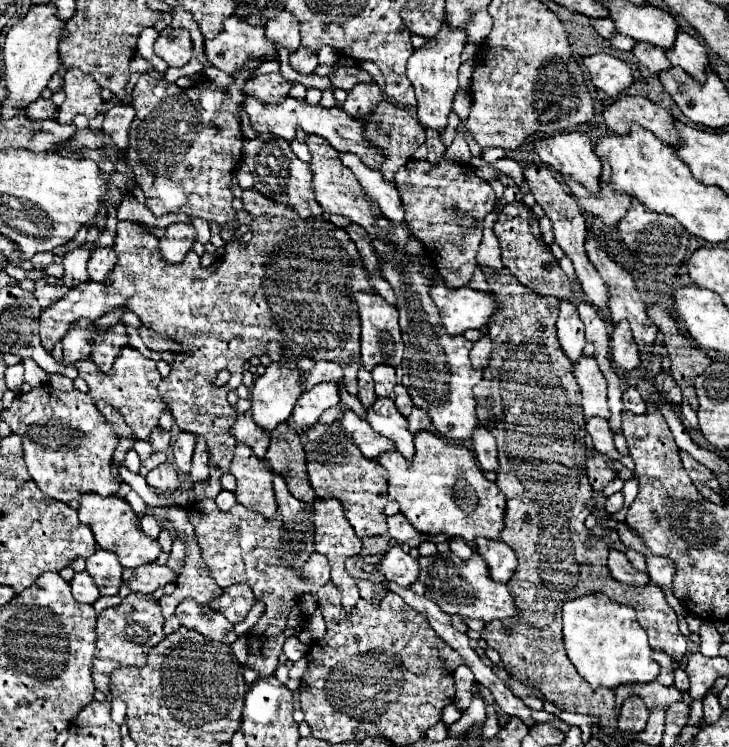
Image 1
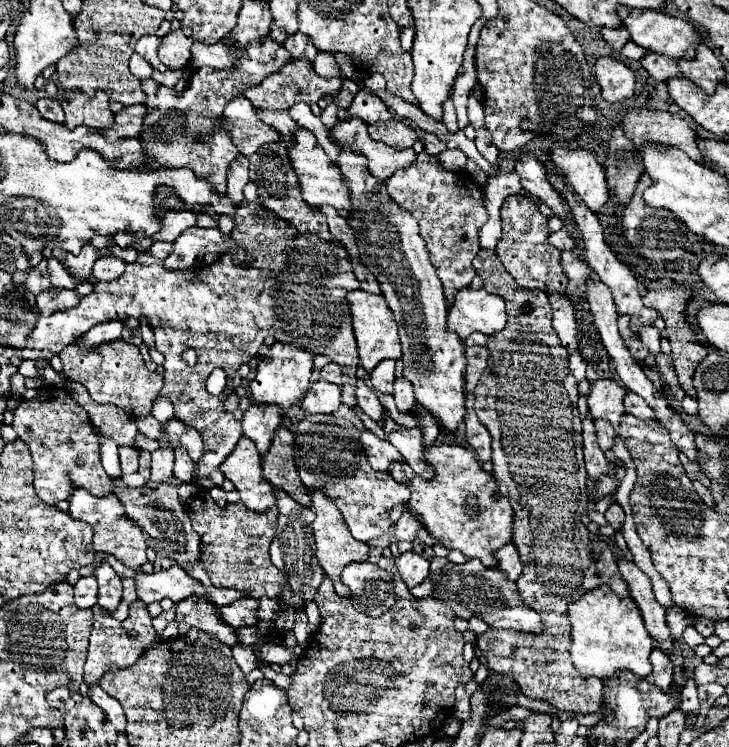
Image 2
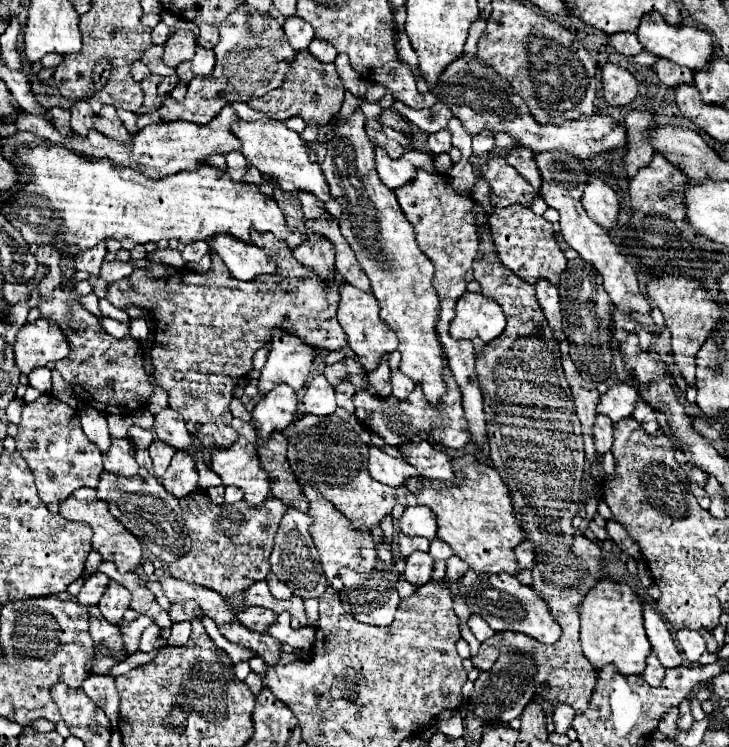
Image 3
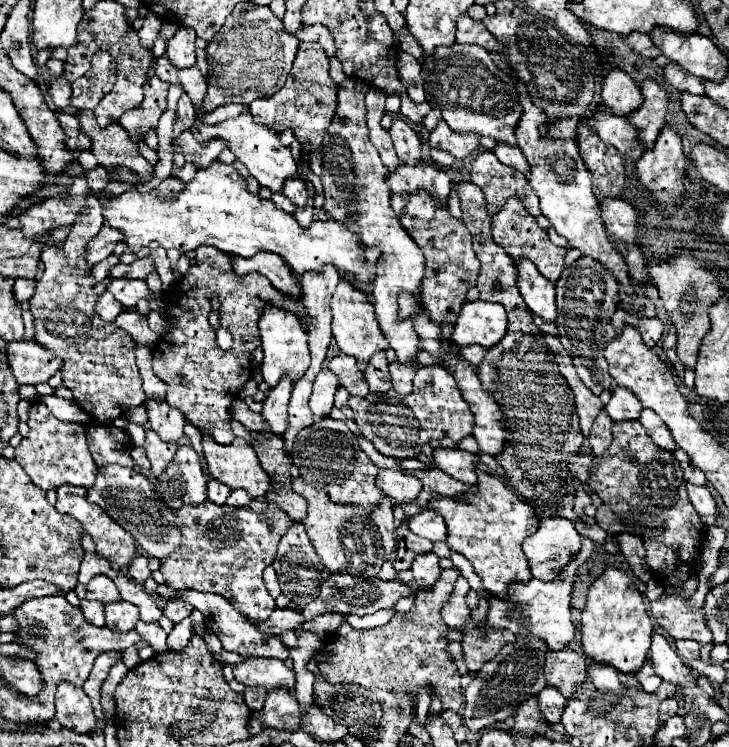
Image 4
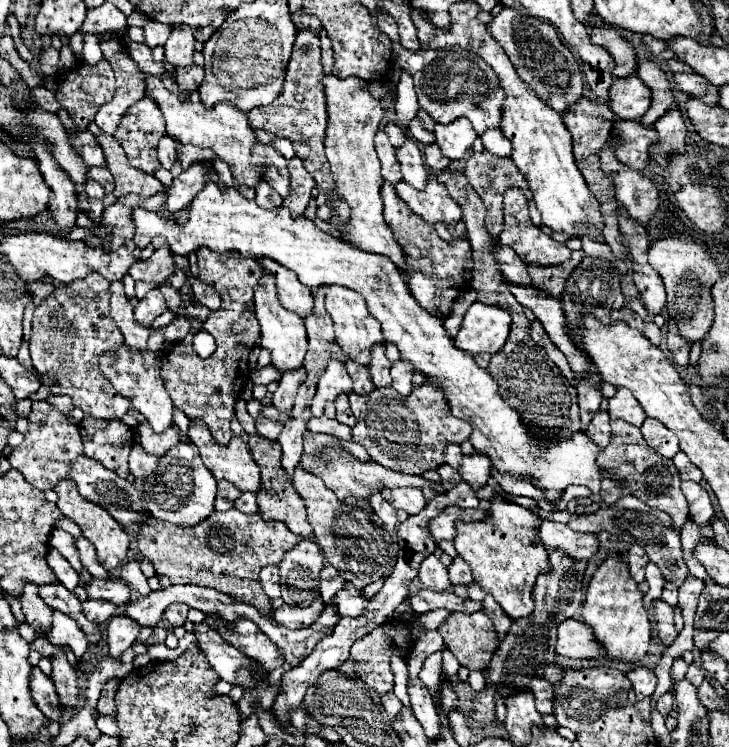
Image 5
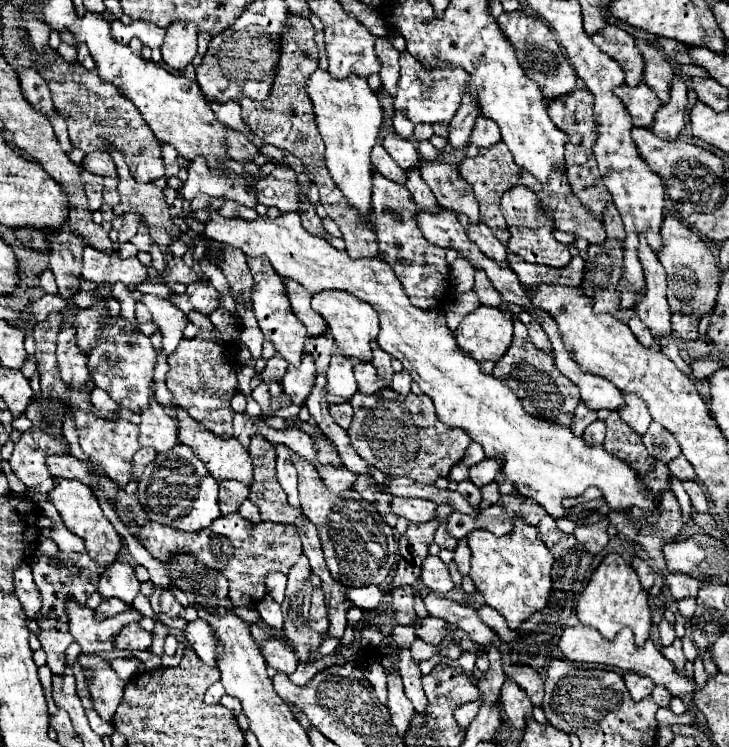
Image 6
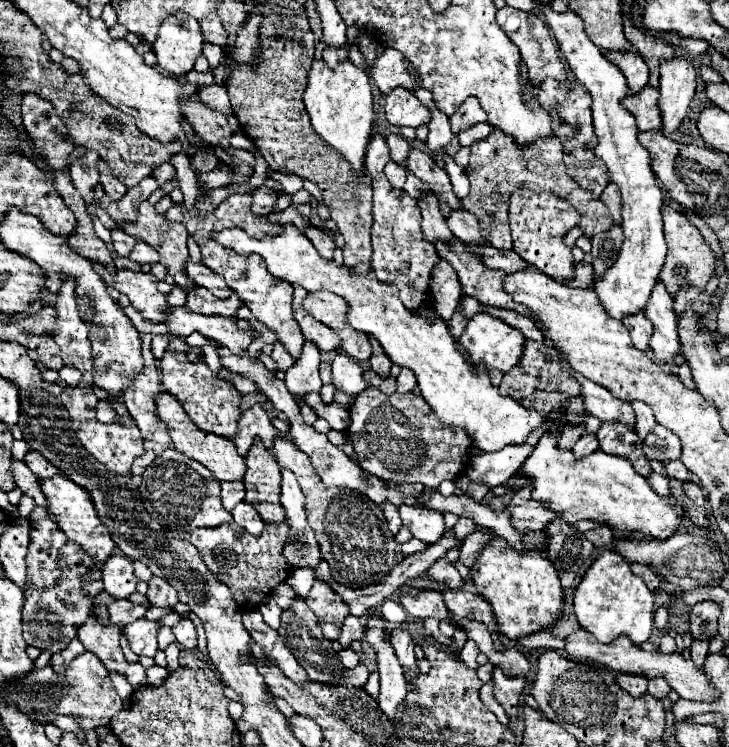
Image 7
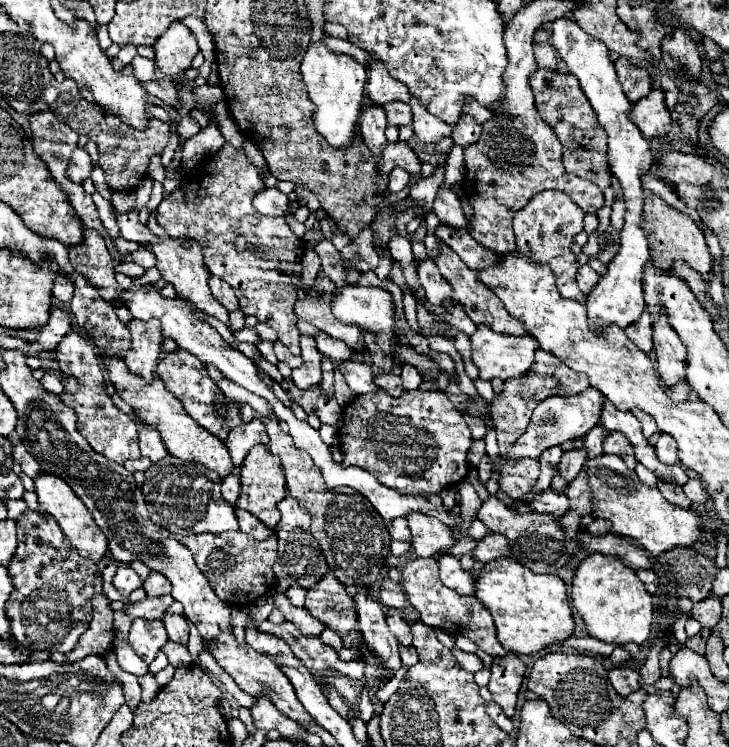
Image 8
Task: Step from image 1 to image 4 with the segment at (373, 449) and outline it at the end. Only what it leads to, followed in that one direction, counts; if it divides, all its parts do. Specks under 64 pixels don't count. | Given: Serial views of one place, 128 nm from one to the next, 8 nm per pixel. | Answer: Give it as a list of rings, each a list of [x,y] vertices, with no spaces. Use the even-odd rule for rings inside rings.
[[[380,468],[376,474],[376,486],[396,502],[414,502],[418,492],[422,490],[422,482],[406,474],[404,470],[388,470]]]

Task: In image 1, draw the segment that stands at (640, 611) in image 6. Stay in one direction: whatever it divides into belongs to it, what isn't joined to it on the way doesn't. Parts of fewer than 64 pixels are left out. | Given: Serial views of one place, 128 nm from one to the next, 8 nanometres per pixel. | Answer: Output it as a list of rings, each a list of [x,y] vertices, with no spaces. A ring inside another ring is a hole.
[[[590,594],[570,600],[562,606],[564,646],[576,672],[596,688],[618,688],[620,684],[646,684],[654,682],[660,666],[652,658],[652,648],[644,628],[636,620],[630,606],[612,602],[604,594]]]

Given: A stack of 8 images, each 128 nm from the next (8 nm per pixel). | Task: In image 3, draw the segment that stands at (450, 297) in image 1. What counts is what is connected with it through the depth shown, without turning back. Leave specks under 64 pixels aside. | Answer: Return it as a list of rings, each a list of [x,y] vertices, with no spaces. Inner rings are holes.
[[[466,292],[456,302],[456,316],[450,324],[452,338],[482,338],[486,344],[498,338],[506,328],[506,316],[496,300]]]

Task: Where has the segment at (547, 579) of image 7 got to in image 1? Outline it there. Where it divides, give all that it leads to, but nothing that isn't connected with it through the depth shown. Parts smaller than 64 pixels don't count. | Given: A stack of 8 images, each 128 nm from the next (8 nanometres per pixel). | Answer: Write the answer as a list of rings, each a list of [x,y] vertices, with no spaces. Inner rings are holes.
[[[428,430],[414,434],[414,446],[416,452],[412,460],[396,450],[380,454],[378,462],[390,472],[388,500],[400,504],[400,512],[418,532],[448,532],[450,538],[462,536],[468,544],[478,536],[498,540],[500,528],[504,528],[506,498],[500,488],[484,476],[474,454],[466,446],[442,442]]]

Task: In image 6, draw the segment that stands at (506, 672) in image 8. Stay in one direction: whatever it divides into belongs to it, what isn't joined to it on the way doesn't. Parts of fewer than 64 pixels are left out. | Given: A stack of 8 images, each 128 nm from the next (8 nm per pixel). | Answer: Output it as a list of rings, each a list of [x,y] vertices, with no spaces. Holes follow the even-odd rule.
[[[506,680],[500,692],[500,702],[508,724],[516,730],[524,730],[526,720],[532,718],[532,708],[534,708],[528,694],[518,684]]]

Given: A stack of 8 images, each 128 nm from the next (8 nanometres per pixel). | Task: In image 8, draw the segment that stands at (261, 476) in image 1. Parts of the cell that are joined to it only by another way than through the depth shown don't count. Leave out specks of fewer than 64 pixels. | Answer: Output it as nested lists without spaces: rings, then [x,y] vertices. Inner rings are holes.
[[[110,358],[106,364],[108,364],[106,370],[108,370],[108,374],[110,374],[110,380],[112,380],[116,392],[124,398],[124,402],[128,402],[128,404],[132,406],[134,414],[138,416],[138,420],[142,420],[142,422],[146,422],[146,424],[150,424],[150,426],[154,426],[154,428],[160,430],[162,440],[164,440],[164,446],[168,448],[168,452],[170,452],[172,456],[176,456],[176,458],[180,458],[180,460],[200,462],[200,464],[204,464],[206,468],[218,472],[222,478],[234,472],[234,464],[232,464],[232,460],[230,460],[230,452],[228,452],[226,444],[224,444],[220,438],[212,436],[208,430],[204,430],[200,424],[196,424],[196,422],[184,412],[180,400],[176,400],[176,398],[164,388],[164,384],[162,384],[160,380],[154,380],[152,384],[146,384],[146,382],[142,382],[140,378],[136,380],[136,376],[128,372],[124,360],[120,360],[120,358]]]

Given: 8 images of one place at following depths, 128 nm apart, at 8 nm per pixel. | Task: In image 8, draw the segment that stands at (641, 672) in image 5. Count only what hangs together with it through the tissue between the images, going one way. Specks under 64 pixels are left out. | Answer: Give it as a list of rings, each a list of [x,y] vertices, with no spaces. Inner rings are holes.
[[[628,666],[612,668],[608,672],[608,678],[620,696],[628,696],[630,692],[636,692],[640,688],[640,672]]]

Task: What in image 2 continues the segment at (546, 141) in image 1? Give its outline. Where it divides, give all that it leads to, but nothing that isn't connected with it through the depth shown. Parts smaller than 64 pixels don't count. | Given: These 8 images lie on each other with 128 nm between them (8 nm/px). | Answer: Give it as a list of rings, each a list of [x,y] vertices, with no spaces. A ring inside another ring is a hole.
[[[554,148],[550,150],[550,160],[556,170],[566,176],[566,182],[574,188],[574,192],[586,202],[586,206],[598,212],[610,198],[604,168],[596,160],[596,156],[586,148]]]

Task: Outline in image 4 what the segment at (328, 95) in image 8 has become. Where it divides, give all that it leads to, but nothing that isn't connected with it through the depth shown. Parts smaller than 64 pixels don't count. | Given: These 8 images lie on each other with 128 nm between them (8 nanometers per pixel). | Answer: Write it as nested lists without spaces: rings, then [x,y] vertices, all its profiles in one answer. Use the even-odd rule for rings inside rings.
[[[346,80],[338,88],[338,108],[324,136],[324,158],[322,158],[322,186],[324,186],[324,208],[328,214],[344,224],[356,236],[362,236],[362,246],[380,248],[380,260],[376,262],[376,276],[372,282],[370,300],[376,308],[376,320],[382,334],[386,336],[390,348],[396,352],[400,362],[418,364],[420,340],[414,330],[414,320],[398,318],[398,294],[408,292],[414,298],[420,298],[420,282],[424,278],[424,254],[418,244],[400,228],[400,220],[392,212],[390,190],[384,184],[386,168],[380,160],[380,154],[368,138],[366,126],[366,106],[364,94],[368,84],[362,80]]]

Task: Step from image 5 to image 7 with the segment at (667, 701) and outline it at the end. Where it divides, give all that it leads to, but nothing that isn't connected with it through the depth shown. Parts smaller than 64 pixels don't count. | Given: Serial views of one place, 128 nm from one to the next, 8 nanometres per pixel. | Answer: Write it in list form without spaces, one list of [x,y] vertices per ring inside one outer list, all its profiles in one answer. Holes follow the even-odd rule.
[[[654,678],[654,680],[650,680],[650,684],[648,684],[648,694],[656,696],[658,700],[664,700],[664,698],[668,696],[668,692],[670,692],[670,686],[668,686],[668,682],[666,682],[664,678]]]

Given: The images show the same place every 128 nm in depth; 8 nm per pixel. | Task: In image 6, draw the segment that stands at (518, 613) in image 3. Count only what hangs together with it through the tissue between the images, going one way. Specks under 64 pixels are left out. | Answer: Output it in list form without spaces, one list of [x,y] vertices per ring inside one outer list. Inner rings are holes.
[[[578,624],[578,626],[572,626],[572,628],[566,628],[564,630],[558,646],[560,646],[564,658],[570,660],[570,662],[578,662],[578,664],[608,664],[608,666],[620,668],[622,672],[638,672],[638,674],[644,674],[644,676],[652,678],[654,684],[668,688],[668,692],[672,696],[686,696],[688,692],[694,692],[696,690],[694,682],[688,680],[684,672],[676,672],[676,668],[672,666],[672,662],[666,660],[660,654],[660,650],[654,646],[652,638],[648,638],[642,648],[636,648],[632,630],[628,630],[628,628],[620,630],[618,636],[612,642],[608,642],[608,640],[604,640],[604,636],[600,636],[600,632],[596,632],[596,628]]]

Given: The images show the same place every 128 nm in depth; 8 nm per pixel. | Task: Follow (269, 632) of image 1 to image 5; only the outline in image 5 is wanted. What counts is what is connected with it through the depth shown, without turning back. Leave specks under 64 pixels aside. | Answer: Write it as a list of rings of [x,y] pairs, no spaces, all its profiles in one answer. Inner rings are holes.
[[[236,508],[226,512],[214,510],[204,524],[196,528],[180,528],[150,518],[138,534],[138,550],[144,558],[152,560],[156,572],[168,576],[172,584],[198,584],[212,586],[230,596],[234,602],[252,604],[262,616],[272,614],[272,602],[264,596],[258,582],[258,572],[268,564],[278,564],[286,550],[298,542],[298,536],[282,522],[264,520],[256,514],[242,514]],[[218,550],[218,552],[216,552]]]

